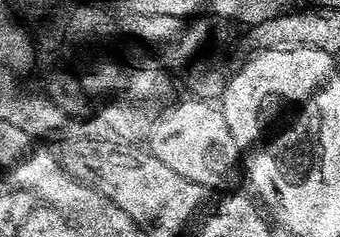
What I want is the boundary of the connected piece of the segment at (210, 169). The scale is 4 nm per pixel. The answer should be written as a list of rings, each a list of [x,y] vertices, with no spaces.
[[[182,101],[179,105],[172,105],[149,130],[148,152],[160,159],[160,163],[172,167],[176,175],[192,183],[206,185],[215,191],[230,187],[225,185],[232,184],[238,173],[240,177],[240,150],[236,139],[232,139],[232,131],[228,131],[221,108],[217,104],[209,105],[206,101]]]

